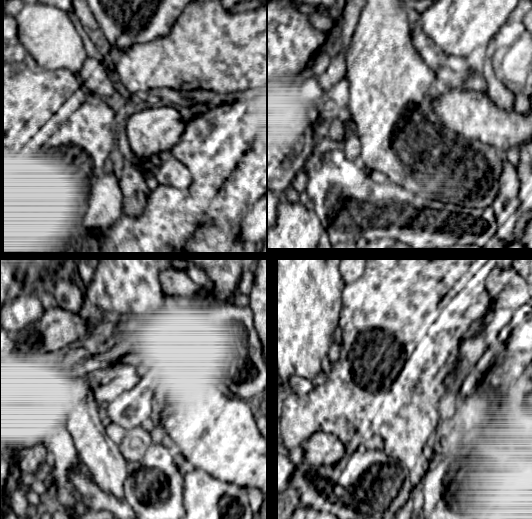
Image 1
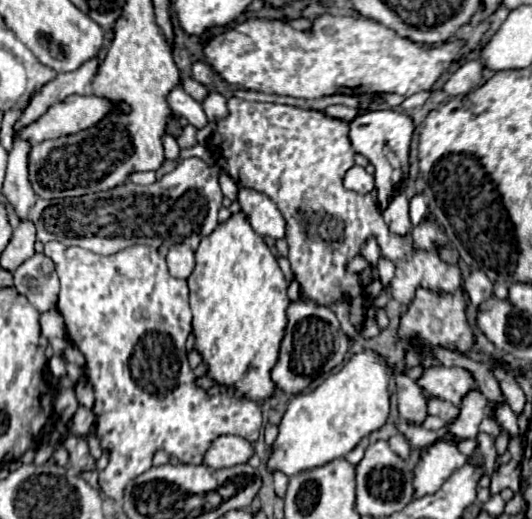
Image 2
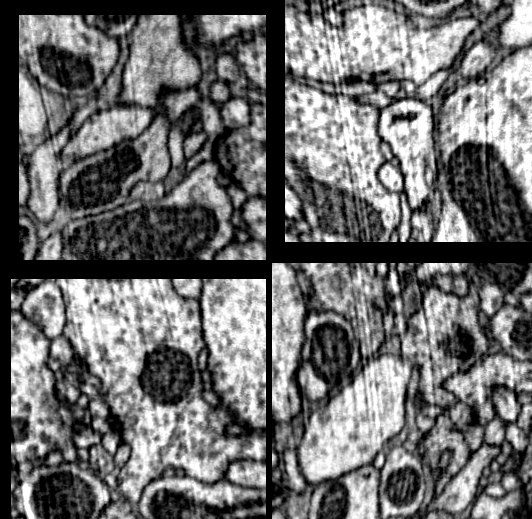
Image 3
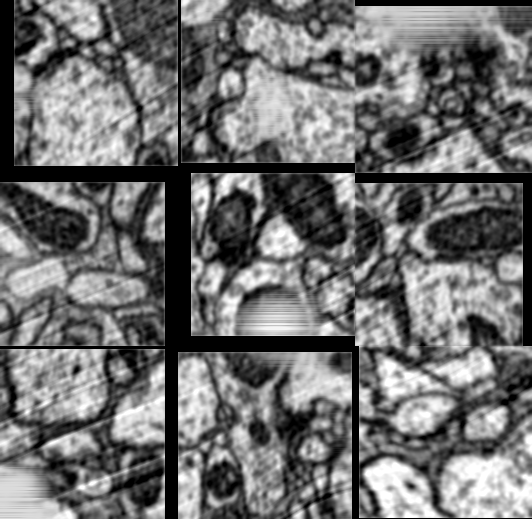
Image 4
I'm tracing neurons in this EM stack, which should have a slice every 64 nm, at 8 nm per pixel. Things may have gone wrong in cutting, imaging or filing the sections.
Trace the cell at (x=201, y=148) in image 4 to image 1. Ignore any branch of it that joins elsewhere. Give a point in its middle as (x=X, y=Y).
(x=350, y=207)

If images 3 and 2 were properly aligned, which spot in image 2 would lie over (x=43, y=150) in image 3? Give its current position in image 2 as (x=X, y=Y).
(x=20, y=125)

